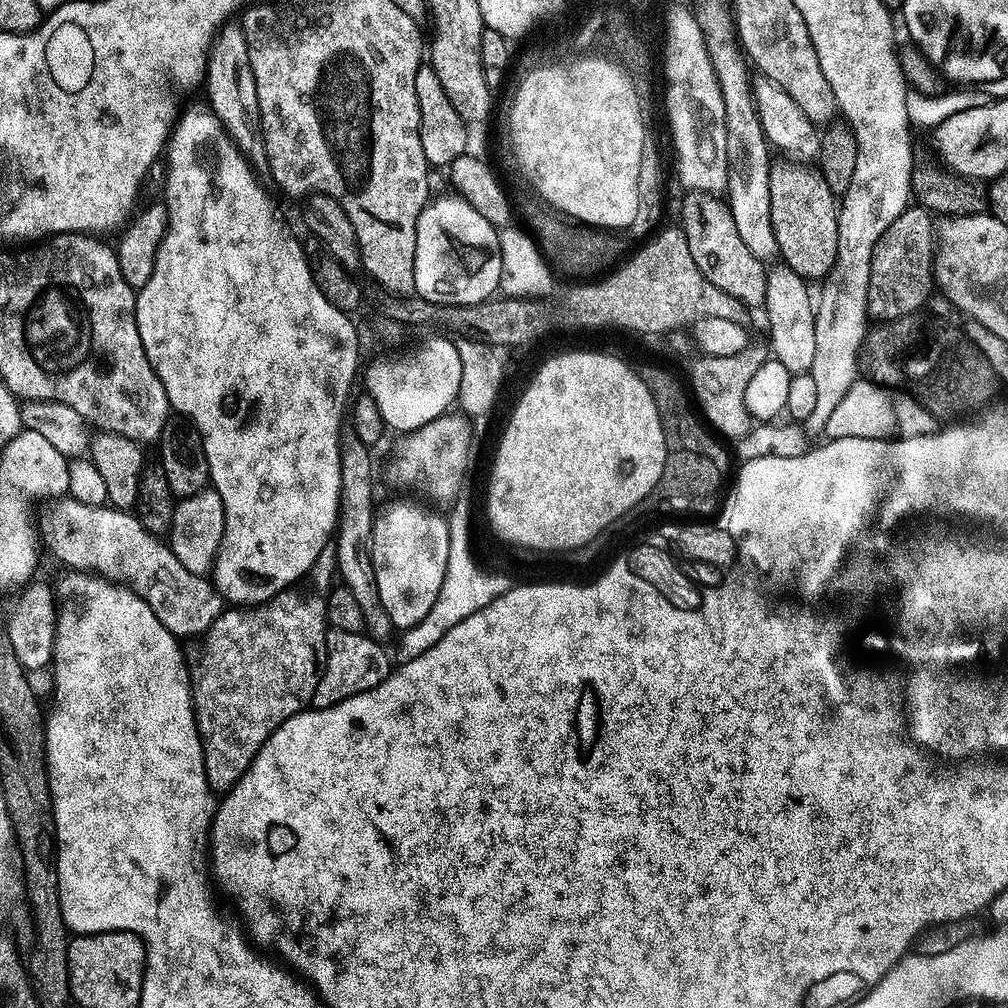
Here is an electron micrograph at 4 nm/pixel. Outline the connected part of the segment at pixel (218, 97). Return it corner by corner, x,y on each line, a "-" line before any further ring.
227,23
217,33
210,52
208,64
208,102
210,108
218,108
220,116
226,118
229,131
237,145
244,145
246,138
261,131
260,103
258,102
257,82
254,80
254,60
252,50
247,46
244,29
239,24

